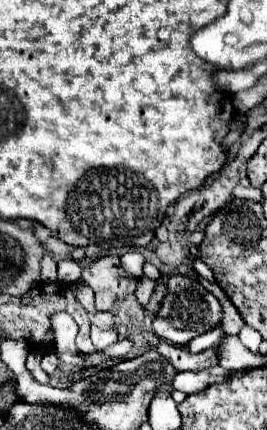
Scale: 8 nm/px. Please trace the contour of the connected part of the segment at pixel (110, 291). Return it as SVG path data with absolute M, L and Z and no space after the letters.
M112 255L88 263L82 269L80 283L92 287L96 295L96 311L110 311L116 301L136 291L138 279L128 275L122 269L120 259Z

